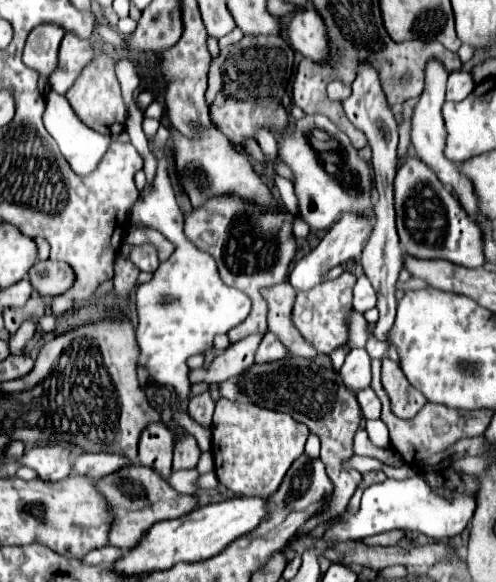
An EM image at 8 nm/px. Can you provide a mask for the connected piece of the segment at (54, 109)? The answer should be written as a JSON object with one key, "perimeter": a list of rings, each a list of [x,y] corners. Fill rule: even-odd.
{"perimeter":[[[54,90],[48,92],[44,126],[50,132],[50,136],[58,142],[58,148],[64,154],[64,158],[68,160],[68,164],[72,166],[72,170],[78,172],[78,174],[88,174],[90,170],[94,170],[94,166],[98,164],[98,160],[102,158],[106,148],[110,146],[110,136],[98,134],[96,130],[90,130],[86,124],[82,124],[82,120],[74,114],[68,100],[62,94],[56,94]]]}

